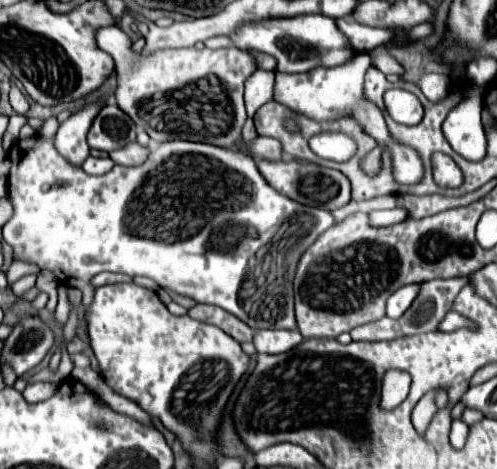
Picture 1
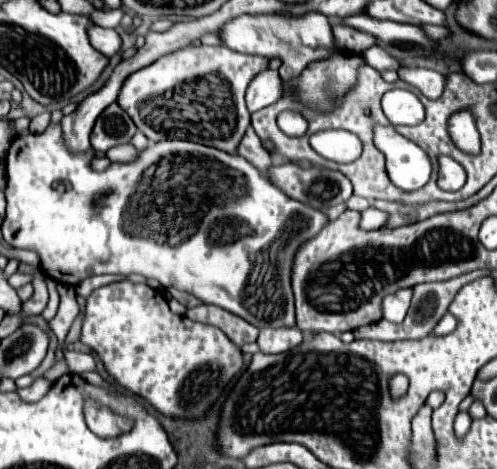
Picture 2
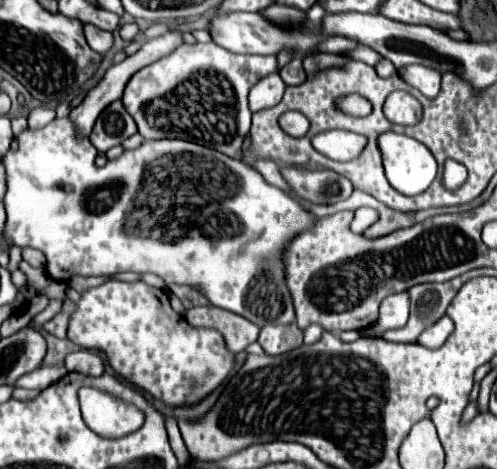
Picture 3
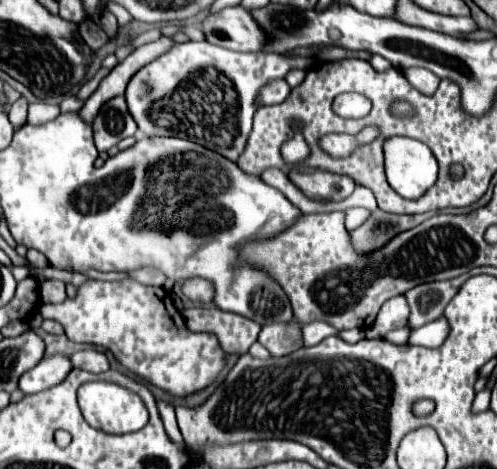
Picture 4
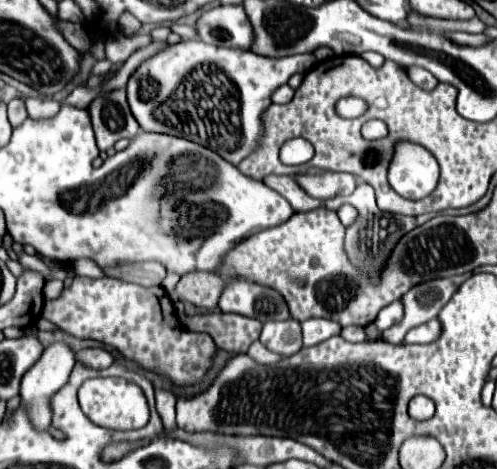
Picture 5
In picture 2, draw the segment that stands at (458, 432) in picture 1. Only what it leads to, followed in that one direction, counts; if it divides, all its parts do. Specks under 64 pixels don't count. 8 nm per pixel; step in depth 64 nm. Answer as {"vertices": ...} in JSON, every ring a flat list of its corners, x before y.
{"vertices":[[464,410,464,412,460,412,460,414,456,416,454,430,456,430,456,436,458,436,458,438,462,438,462,436,468,432,468,428,470,428,470,422,472,422,472,418,470,418,468,410]]}

